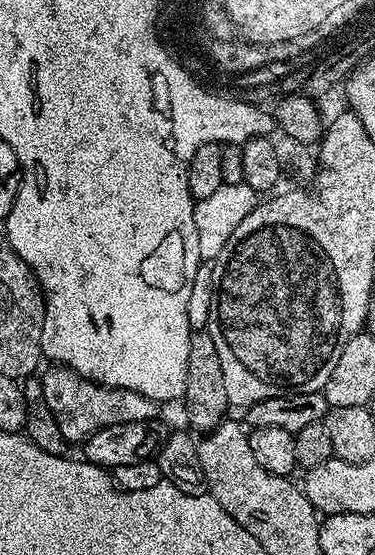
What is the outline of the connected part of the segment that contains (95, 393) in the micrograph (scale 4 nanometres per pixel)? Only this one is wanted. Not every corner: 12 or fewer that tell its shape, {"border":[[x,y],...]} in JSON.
{"border":[[66,366],[41,379],[68,442],[160,415],[156,401]]}

